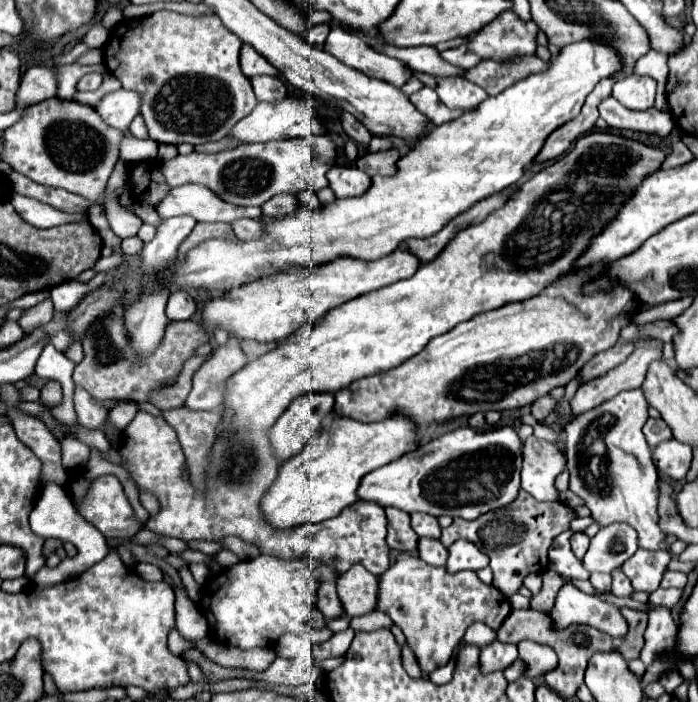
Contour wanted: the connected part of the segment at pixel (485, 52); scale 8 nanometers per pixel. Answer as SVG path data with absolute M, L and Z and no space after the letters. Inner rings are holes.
M506 10L504 14L500 14L500 18L492 20L488 26L484 26L482 30L478 30L476 34L470 34L466 38L464 44L460 44L458 48L450 48L446 52L440 52L440 56L456 66L462 66L466 70L474 68L478 62L482 60L496 60L496 62L510 62L512 58L520 58L520 56L534 56L536 54L536 34L538 34L538 26L534 22L524 22L520 20L514 12Z

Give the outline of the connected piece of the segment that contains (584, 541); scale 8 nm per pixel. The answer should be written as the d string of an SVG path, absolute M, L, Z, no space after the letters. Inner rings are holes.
M576 532L570 542L572 542L572 552L576 554L576 558L584 558L588 544L590 544L590 538L584 532Z

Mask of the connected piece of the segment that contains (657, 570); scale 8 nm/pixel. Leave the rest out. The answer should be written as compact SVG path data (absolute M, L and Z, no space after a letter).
M638 548L636 554L630 560L626 560L626 566L622 570L630 578L634 590L652 594L660 586L670 560L672 560L670 552L664 552L664 550L650 552L650 550Z

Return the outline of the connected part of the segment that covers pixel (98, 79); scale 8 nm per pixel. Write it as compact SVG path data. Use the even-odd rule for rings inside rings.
M92 72L92 74L86 74L84 78L80 78L78 82L78 90L98 90L102 84L102 76Z

